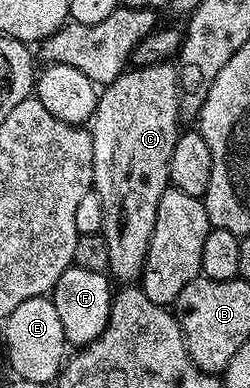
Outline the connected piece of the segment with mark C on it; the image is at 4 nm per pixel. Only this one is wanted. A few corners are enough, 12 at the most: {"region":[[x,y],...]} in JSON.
{"region":[[172,63],[103,86],[90,122],[107,272],[144,270],[182,132]]}

